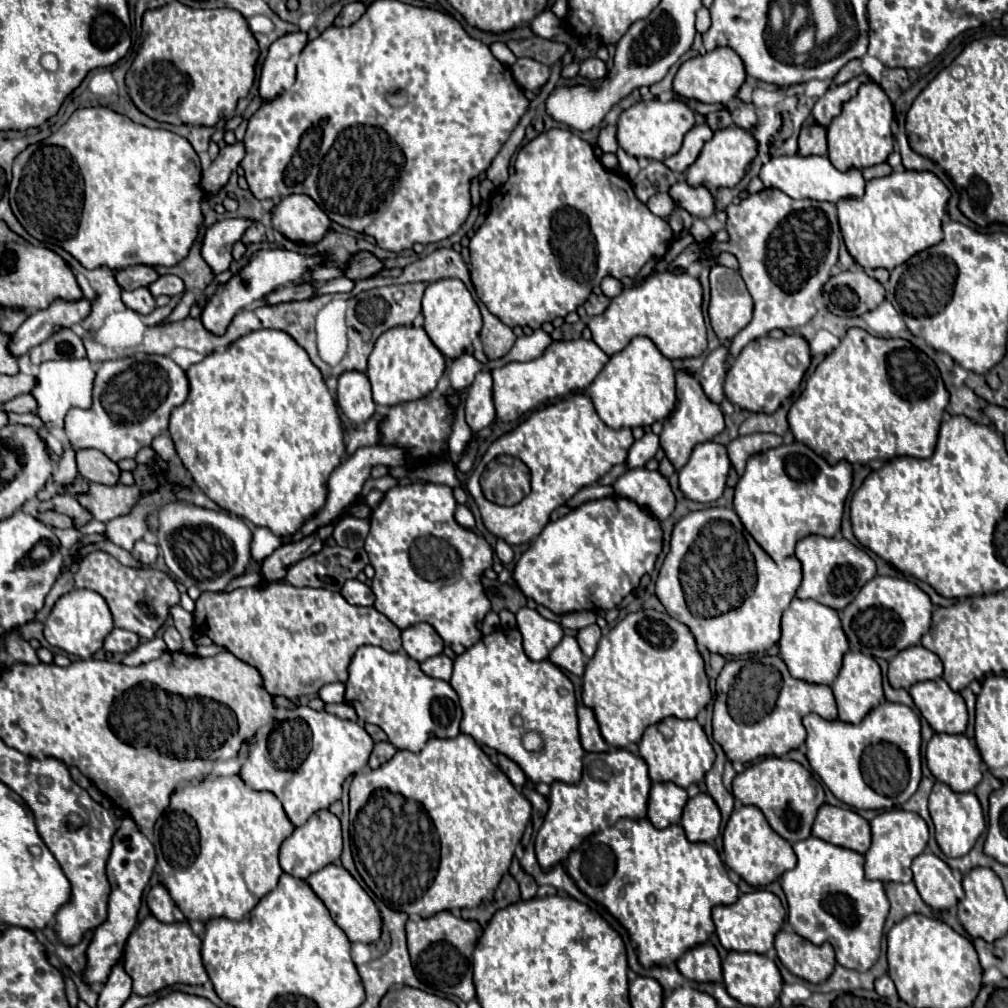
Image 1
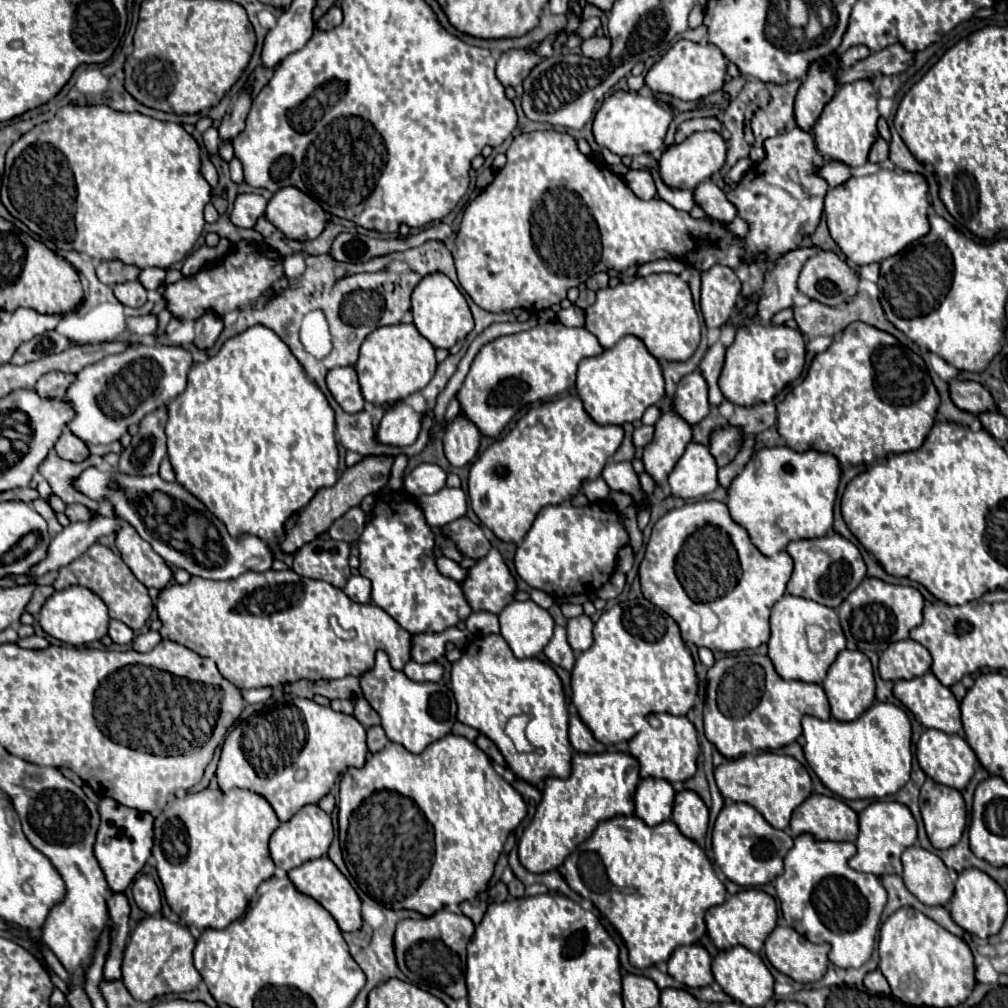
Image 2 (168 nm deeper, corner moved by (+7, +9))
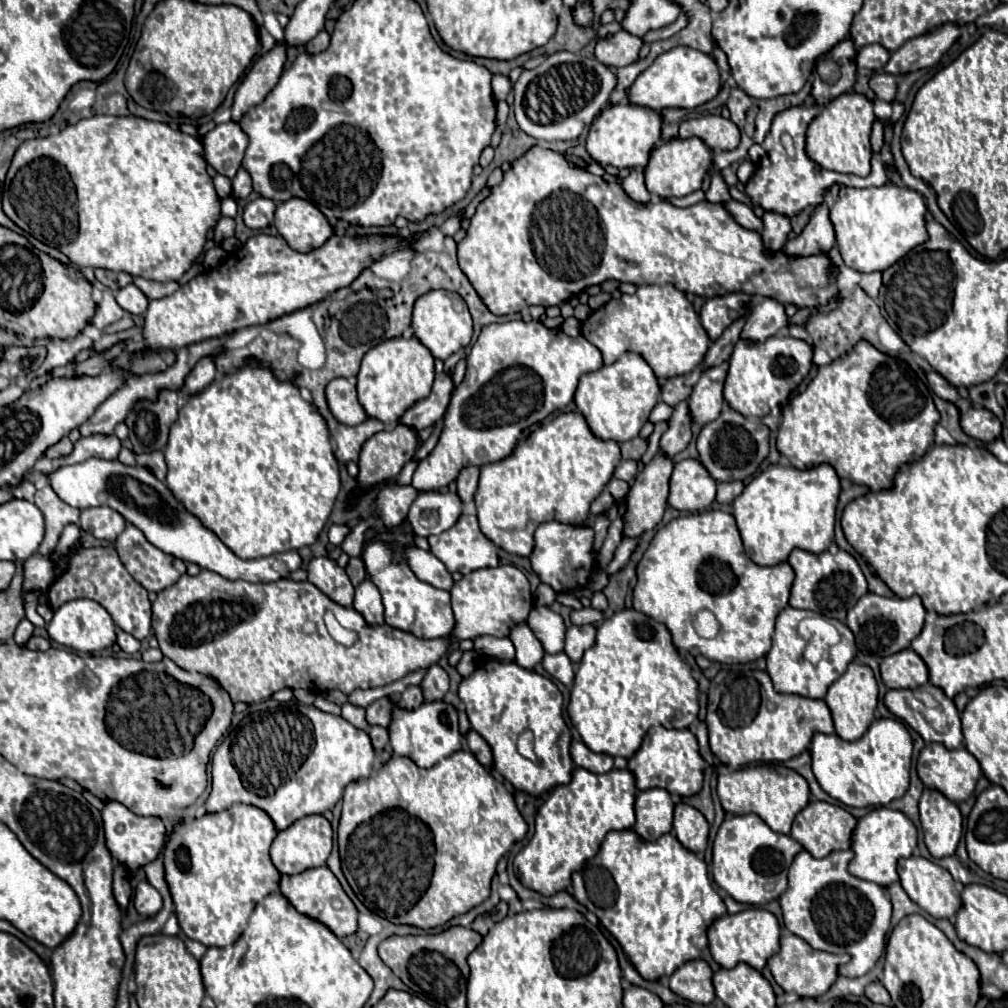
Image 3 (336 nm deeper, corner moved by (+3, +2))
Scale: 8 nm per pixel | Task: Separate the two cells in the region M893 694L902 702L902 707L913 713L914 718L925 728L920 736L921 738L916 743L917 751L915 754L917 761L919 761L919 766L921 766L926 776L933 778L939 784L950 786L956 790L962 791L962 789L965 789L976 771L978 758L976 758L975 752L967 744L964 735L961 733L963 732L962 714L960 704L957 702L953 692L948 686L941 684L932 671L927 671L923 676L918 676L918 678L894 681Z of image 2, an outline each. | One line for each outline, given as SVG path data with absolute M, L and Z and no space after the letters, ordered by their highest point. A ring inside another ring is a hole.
M932 671L911 680L894 681L893 694L925 729L937 729L947 734L963 732L960 704L949 687L941 684Z
M925 729L916 743L916 759L927 777L962 791L971 781L978 766L975 752L967 744L962 733L947 734L937 729Z

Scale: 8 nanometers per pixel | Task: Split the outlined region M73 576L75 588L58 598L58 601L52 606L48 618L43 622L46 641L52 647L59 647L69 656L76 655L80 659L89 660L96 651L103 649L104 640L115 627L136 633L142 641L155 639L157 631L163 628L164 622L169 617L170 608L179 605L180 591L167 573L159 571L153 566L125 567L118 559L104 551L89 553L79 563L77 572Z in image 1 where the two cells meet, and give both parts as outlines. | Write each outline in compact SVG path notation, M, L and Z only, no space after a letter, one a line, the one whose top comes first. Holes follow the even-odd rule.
M104 551L89 553L79 563L73 576L75 589L90 589L103 597L115 627L136 633L142 641L155 639L157 631L163 628L169 617L170 608L179 605L180 591L167 573L153 566L125 567L118 559Z
M75 588L58 598L43 624L44 637L52 647L59 647L69 656L76 655L87 660L92 658L96 651L103 649L104 640L115 628L112 614L103 597L90 589Z

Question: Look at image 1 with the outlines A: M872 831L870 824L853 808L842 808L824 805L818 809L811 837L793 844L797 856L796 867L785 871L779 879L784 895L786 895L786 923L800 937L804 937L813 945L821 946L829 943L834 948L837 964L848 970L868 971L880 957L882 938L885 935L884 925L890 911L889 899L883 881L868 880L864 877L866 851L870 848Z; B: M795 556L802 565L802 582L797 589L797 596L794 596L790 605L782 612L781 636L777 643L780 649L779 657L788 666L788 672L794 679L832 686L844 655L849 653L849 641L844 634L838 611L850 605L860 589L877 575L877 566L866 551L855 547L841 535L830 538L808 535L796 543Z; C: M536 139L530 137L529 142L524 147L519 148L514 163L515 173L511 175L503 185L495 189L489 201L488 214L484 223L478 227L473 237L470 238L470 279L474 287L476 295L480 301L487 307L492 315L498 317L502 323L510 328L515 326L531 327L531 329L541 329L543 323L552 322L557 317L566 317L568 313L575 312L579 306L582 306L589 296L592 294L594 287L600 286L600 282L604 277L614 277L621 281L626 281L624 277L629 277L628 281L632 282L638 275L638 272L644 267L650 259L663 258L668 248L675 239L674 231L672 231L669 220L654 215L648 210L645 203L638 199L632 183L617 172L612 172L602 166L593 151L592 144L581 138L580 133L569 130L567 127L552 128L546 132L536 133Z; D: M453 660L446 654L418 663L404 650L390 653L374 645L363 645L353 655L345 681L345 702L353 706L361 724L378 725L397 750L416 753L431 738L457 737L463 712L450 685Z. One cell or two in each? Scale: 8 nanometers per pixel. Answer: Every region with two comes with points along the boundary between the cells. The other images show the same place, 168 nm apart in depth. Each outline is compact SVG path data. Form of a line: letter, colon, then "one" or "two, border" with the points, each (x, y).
A: two, border (811, 836), (817, 836), (833, 844), (851, 848), (863, 854)
B: two, border (797, 596), (800, 598), (811, 598), (833, 608), (837, 612)
C: one
D: two, border (420, 663), (419, 668), (424, 673), (448, 682)

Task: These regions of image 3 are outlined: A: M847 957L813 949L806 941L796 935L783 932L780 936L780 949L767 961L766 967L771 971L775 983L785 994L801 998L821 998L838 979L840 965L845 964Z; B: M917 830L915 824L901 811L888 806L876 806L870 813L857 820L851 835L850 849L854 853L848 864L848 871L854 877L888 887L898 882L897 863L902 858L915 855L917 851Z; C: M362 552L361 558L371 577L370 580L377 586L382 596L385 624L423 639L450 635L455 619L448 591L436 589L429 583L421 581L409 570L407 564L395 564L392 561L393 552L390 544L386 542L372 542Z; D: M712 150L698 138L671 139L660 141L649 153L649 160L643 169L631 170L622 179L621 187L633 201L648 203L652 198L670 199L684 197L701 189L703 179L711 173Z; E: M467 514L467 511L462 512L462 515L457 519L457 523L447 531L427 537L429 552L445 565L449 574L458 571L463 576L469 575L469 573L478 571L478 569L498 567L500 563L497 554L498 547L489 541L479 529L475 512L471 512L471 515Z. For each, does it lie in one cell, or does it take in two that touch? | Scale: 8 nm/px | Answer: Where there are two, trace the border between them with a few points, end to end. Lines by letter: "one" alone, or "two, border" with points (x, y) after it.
A: one
B: one
C: one
D: two, border (643, 169), (644, 185), (651, 198)
E: one

